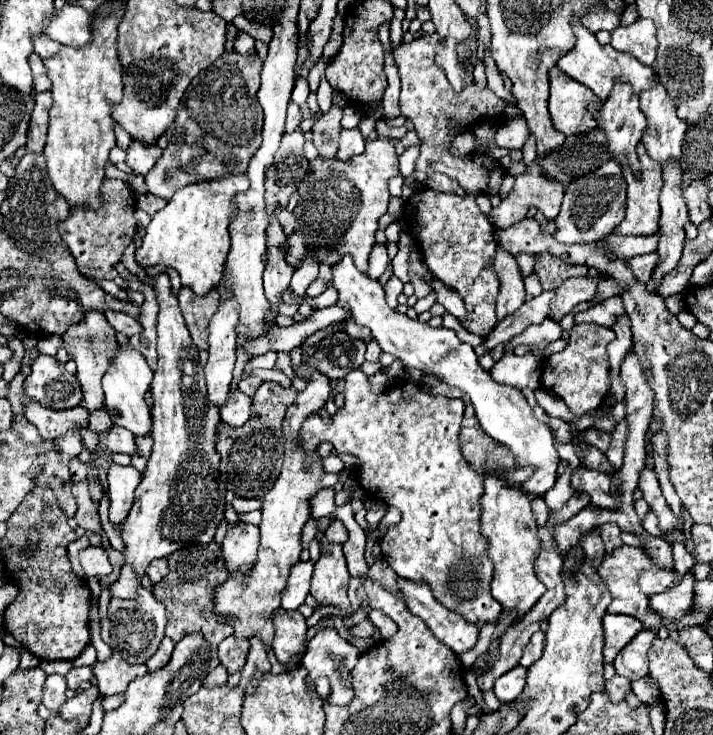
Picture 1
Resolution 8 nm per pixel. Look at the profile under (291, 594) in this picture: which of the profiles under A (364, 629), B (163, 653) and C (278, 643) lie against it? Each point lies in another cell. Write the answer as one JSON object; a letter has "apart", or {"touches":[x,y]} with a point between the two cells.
{"A":"apart","B":"apart","C":{"touches":[288,610]}}

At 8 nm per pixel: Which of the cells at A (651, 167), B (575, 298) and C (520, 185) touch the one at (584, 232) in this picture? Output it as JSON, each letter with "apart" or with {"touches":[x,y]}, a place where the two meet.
{"A":{"touches":[626,198]},"B":"apart","C":{"touches":[561,204]}}

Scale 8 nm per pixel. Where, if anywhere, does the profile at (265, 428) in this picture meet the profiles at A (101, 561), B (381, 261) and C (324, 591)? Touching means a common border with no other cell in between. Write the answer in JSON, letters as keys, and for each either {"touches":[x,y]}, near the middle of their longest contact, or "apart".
{"A":"apart","B":"apart","C":"apart"}

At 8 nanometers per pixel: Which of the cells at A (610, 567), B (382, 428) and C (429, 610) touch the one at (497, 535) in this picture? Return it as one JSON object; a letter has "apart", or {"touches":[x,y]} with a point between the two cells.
{"A":"apart","B":{"touches":[487,546]},"C":"apart"}

